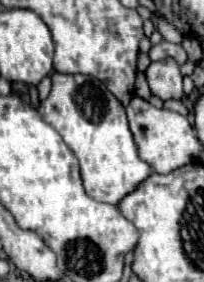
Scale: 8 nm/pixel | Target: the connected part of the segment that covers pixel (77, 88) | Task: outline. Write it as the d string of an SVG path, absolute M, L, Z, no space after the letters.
M55 73L51 93L39 103L39 115L53 125L81 167L83 187L95 201L117 205L127 193L131 193L141 181L145 181L153 169L139 159L133 135L127 125L123 105L113 93L95 77L89 75L61 75Z

